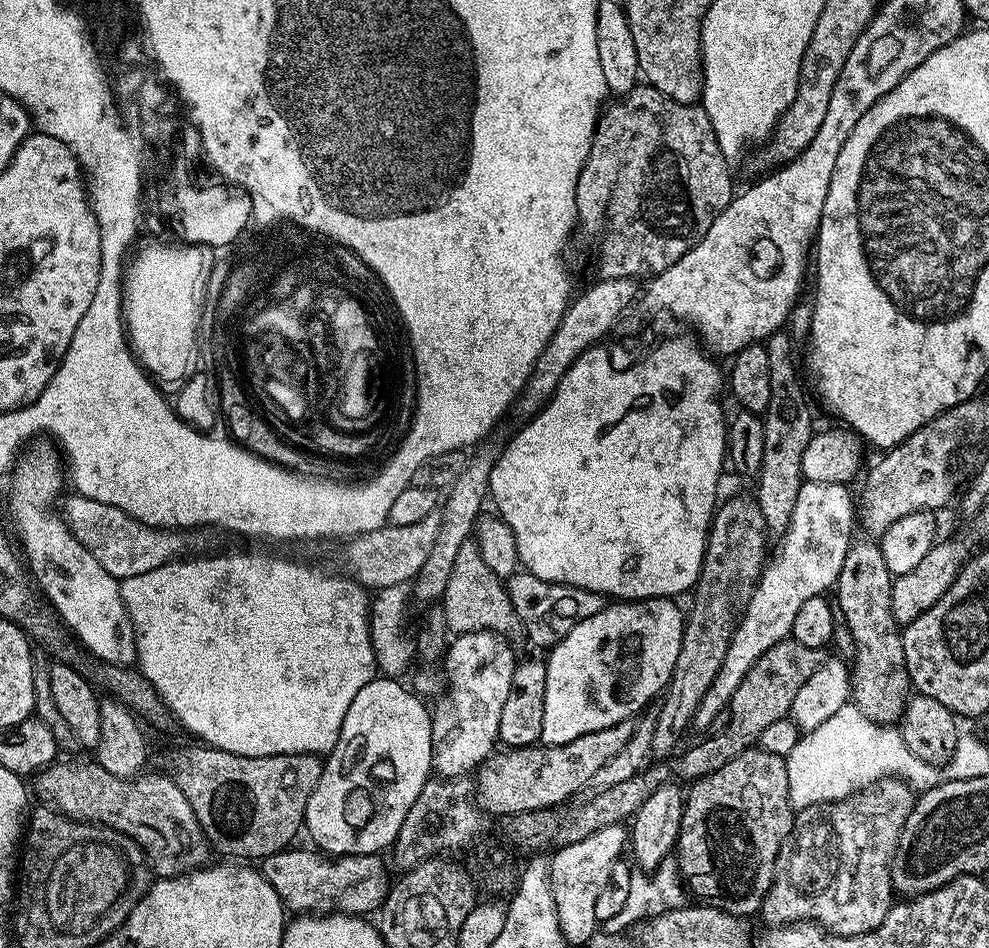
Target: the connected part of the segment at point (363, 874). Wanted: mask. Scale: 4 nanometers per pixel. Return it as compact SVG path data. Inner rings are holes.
M285 850L275 852L259 861L258 871L268 879L270 886L284 903L285 909L292 914L304 914L309 910L347 910L352 914L368 914L371 910L379 909L386 895L386 883L382 880L381 857L373 854L370 856L338 856L331 857L319 851L292 852Z

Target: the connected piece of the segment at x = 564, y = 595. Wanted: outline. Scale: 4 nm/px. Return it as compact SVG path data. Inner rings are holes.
M518 570L515 575L507 577L506 587L515 617L524 622L529 642L544 648L540 650L552 649L566 638L566 634L570 634L570 630L574 630L574 626L578 626L578 622L598 614L606 607L605 597L599 592L543 580L527 570Z

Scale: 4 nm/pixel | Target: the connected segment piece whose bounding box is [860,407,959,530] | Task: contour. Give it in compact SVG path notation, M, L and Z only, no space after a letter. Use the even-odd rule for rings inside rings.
M956 407L936 416L926 427L901 441L899 446L889 449L869 472L860 506L863 517L865 514L879 529L888 528L910 512L936 512L953 496L958 480L949 476L946 466L950 450L958 440L958 418L948 416L959 416Z

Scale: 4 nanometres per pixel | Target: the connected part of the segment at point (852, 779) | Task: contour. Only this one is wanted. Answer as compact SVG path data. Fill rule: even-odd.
M849 702L847 704L843 704L841 708L838 710L838 714L834 714L829 718L827 727L829 729L833 728L833 732L828 732L829 730L824 730L819 733L818 739L820 741L816 741L817 737L812 734L803 735L800 741L797 742L796 745L793 746L789 752L786 752L786 759L788 762L788 777L790 778L790 802L792 803L793 809L803 810L805 808L818 808L821 804L834 804L837 802L847 801L849 798L855 797L857 794L863 793L865 790L871 789L873 786L879 785L881 781L880 779L883 776L905 776L908 780L916 780L920 779L922 783L924 783L923 787L925 789L930 789L938 783L938 776L936 776L936 772L931 763L922 761L915 756L906 745L904 745L904 739L901 738L899 731L895 727L889 726L884 722L877 722L871 717L867 716L862 709L857 708L855 703Z

